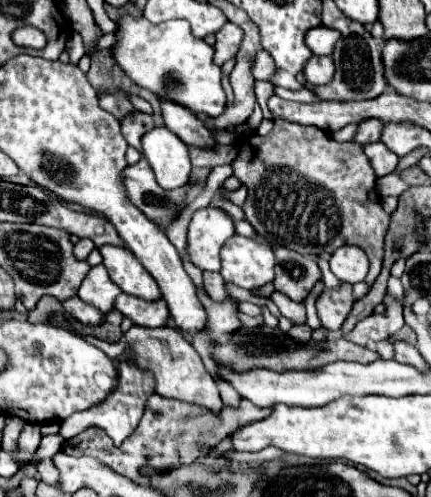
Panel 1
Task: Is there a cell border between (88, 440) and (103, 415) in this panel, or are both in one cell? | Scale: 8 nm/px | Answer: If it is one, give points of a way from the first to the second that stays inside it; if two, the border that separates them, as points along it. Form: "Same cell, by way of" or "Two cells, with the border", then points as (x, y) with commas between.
Two cells, with the border (66, 439), (74, 438), (74, 436), (88, 428), (98, 427), (106, 432), (117, 445), (122, 444), (138, 427), (146, 407), (146, 402), (155, 393)

